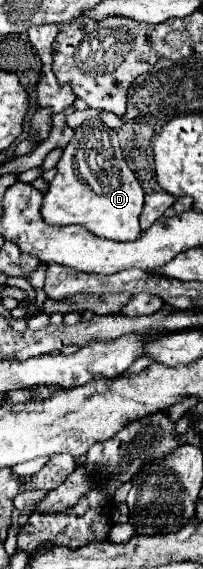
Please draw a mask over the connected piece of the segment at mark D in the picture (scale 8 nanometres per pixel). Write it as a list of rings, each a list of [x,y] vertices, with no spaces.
[[[88,118],[84,120],[76,130],[70,140],[70,144],[64,148],[64,154],[60,156],[56,164],[56,176],[50,182],[48,192],[44,194],[42,200],[42,218],[46,224],[54,226],[70,226],[70,224],[80,224],[88,232],[108,238],[118,242],[134,241],[140,236],[140,226],[138,226],[138,216],[144,206],[144,190],[140,182],[136,180],[134,172],[128,168],[122,156],[122,148],[116,136],[116,130],[108,128],[100,118]]]

